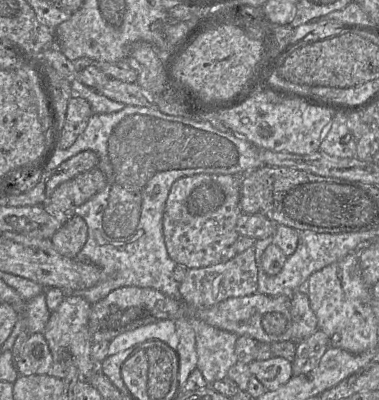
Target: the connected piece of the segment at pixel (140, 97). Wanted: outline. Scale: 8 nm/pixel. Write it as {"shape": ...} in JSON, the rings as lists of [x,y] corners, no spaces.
{"shape":[[[109,79],[102,88],[96,90],[107,98],[124,105],[154,106],[154,96],[137,82],[127,83],[118,79]]]}

